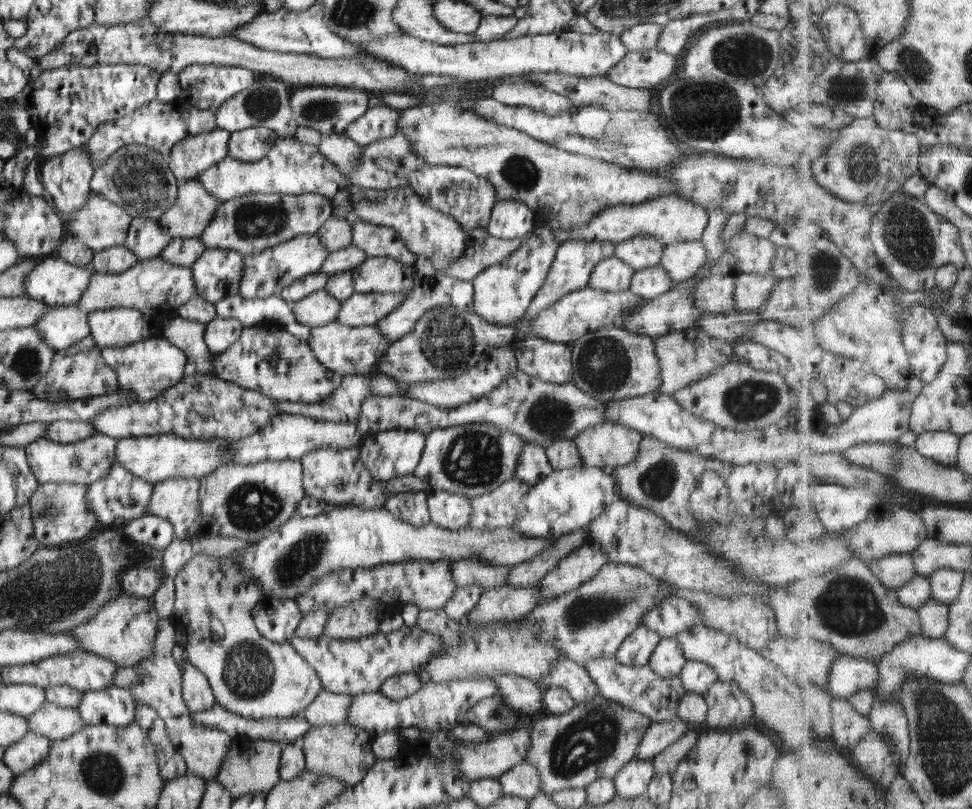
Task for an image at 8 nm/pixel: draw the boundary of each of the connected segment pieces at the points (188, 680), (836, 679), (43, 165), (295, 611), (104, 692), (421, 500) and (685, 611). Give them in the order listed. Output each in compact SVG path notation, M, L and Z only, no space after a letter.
M185 657L181 670L180 693L185 706L192 714L207 713L214 706L214 696L206 678Z
M840 653L833 665L832 677L826 690L834 698L847 699L866 688L875 690L880 678L881 671L877 661Z
M82 146L71 148L58 156L45 158L40 162L38 176L40 176L39 180L44 188L44 194L57 209L56 212L63 222L70 214L77 212L91 194L88 182L93 171L88 152Z
M262 598L251 609L257 632L273 642L287 642L302 614L293 599Z
M108 686L81 693L76 708L86 725L127 726L134 722L137 704L127 687Z
M425 491L413 493L397 493L386 498L384 509L391 513L391 516L404 520L411 526L418 527L430 521L428 510L426 509Z
M671 595L654 604L643 615L641 624L663 638L676 636L694 626L703 626L701 622L702 616L695 605Z

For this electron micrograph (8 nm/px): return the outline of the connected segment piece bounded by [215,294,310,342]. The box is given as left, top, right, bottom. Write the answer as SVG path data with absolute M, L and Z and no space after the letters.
M277 294L255 300L230 295L216 303L215 312L218 318L237 320L243 327L284 330L299 340L309 339L310 328L294 320L291 305Z

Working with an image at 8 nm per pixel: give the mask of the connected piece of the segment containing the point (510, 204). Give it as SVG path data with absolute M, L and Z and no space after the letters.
M517 199L496 200L492 206L486 231L495 238L516 242L534 228L535 212Z

